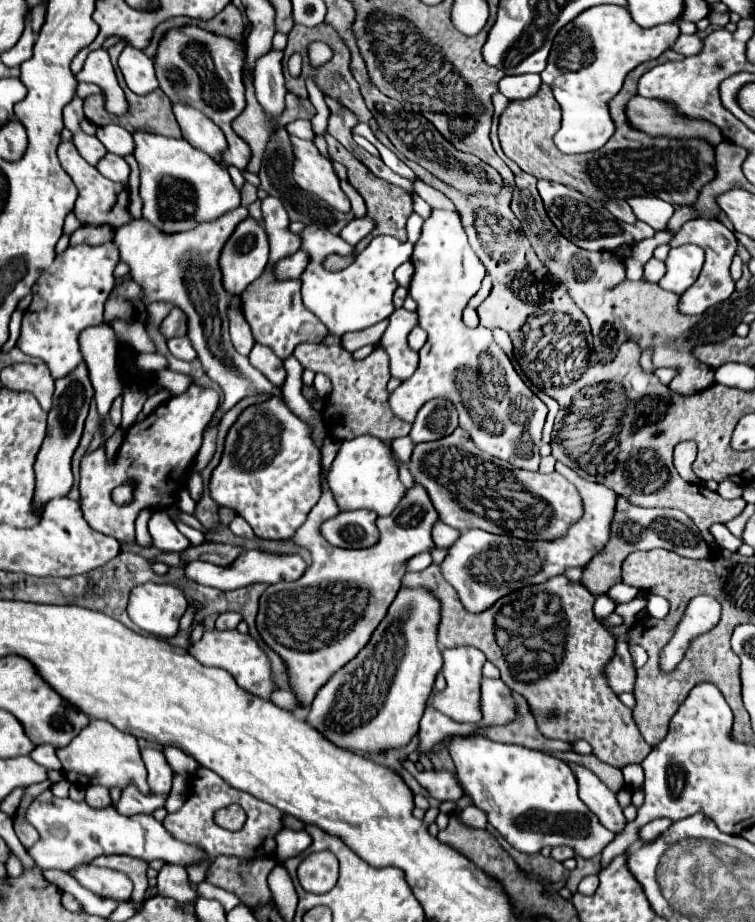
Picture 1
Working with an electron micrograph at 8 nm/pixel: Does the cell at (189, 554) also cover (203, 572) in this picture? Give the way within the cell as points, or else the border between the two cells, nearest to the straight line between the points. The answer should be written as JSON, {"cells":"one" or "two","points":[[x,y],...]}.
{"cells":"two","points":[[184,564],[193,561],[204,561],[228,567],[232,565],[232,562],[236,561],[236,558],[243,551]]}

